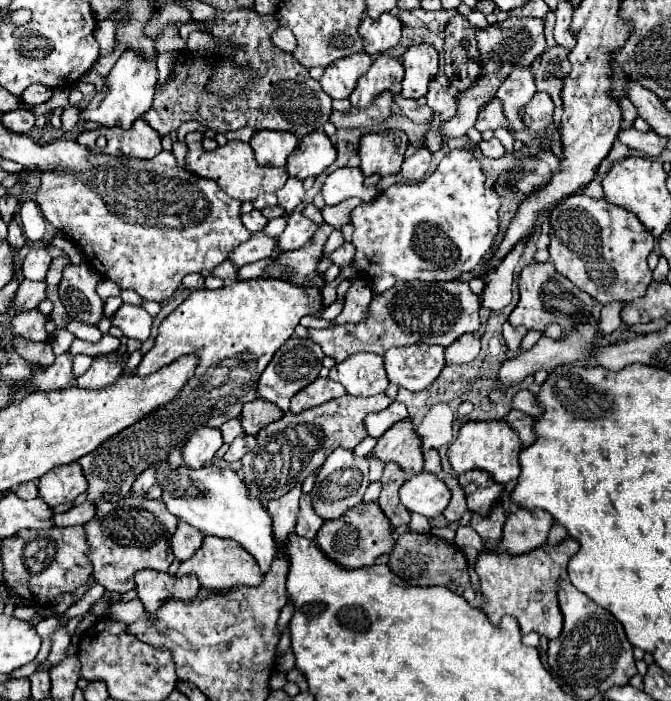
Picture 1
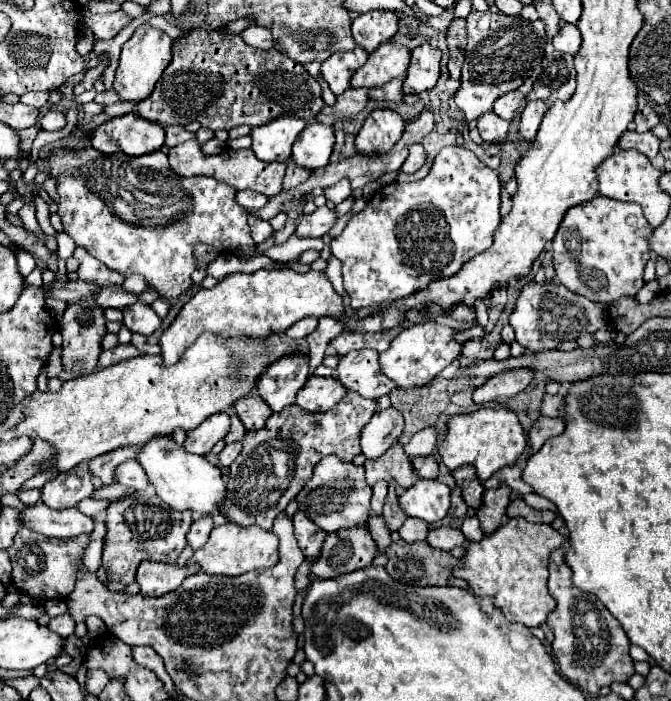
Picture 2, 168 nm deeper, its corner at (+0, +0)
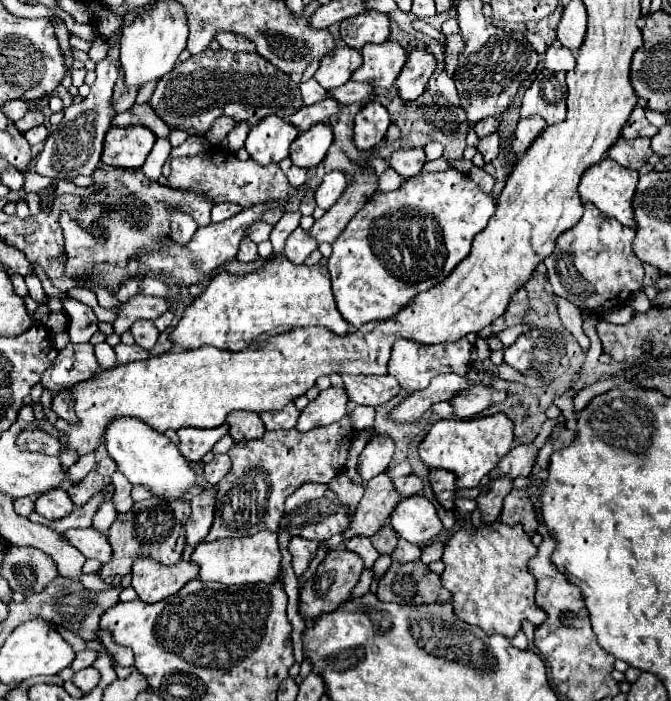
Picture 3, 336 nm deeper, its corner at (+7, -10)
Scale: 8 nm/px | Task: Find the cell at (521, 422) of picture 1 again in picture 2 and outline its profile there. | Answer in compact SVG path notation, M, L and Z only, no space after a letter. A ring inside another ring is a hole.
M540 416L540 420L530 428L528 432L528 442L534 450L540 450L542 444L552 438L552 436L558 436L560 432L564 432L564 422L560 418L546 418L546 416Z

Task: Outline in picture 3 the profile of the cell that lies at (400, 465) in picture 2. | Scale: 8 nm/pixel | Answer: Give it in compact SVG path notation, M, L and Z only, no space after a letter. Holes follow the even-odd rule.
M387 472L371 478L365 484L365 496L357 506L357 514L351 520L349 530L343 534L343 542L351 540L353 536L371 538L377 534L389 522L389 514L399 500L401 496L395 492Z

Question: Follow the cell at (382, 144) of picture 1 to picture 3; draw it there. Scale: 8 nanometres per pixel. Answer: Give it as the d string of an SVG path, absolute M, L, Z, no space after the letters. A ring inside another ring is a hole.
M367 102L355 116L353 126L355 146L359 150L371 150L383 140L389 124L391 124L389 112L379 102Z

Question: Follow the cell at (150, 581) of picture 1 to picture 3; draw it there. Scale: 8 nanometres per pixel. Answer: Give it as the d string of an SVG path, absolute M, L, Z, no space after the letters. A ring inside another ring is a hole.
M137 558L137 562L133 564L131 586L143 602L153 604L179 592L189 580L197 576L197 572L199 566L195 562L179 560L173 566L165 566L151 558Z

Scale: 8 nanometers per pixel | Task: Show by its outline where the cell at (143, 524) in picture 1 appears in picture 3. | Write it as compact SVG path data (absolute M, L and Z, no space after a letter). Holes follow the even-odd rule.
M149 498L143 502L135 502L133 508L125 514L119 514L113 526L109 528L107 540L113 548L113 558L109 564L101 568L101 578L109 576L125 576L131 572L131 566L137 558L149 556L163 564L173 564L181 560L185 548L185 522L191 514L189 502L181 498L181 502L161 502L161 498Z

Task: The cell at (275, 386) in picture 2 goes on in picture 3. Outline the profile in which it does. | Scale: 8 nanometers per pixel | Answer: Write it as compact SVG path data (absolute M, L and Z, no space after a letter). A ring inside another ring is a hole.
M287 404L279 412L263 412L261 414L261 420L265 422L267 430L289 430L289 428L295 428L297 418L299 418L299 412L297 412L295 404Z

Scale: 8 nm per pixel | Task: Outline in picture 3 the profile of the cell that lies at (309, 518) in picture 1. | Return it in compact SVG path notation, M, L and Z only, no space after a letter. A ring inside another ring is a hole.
M305 538L289 540L289 552L293 556L293 570L297 576L303 576L303 572L309 568L309 562L315 558L317 548L319 548L319 542L309 542Z

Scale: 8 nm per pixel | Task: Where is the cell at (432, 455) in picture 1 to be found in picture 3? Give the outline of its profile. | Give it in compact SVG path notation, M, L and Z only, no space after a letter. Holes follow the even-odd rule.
M409 474L409 476L403 476L403 478L393 480L393 486L395 486L395 490L397 490L403 498L409 498L409 496L415 496L415 494L421 492L423 482L421 482L415 474Z

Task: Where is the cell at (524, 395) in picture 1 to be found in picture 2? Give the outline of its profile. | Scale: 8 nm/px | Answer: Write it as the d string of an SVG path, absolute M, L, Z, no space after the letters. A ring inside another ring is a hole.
M546 394L542 400L542 408L540 414L548 416L548 418L556 418L560 414L560 408L564 406L564 396L562 394Z

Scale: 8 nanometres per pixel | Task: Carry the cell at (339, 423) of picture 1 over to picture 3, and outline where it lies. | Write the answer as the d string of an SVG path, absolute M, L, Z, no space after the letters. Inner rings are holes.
M347 414L339 422L309 432L299 432L291 428L265 432L259 440L237 442L229 450L233 468L217 484L219 492L215 520L205 540L211 542L219 538L241 538L257 534L261 530L277 532L285 498L305 482L327 484L333 476L337 476L343 470L345 460L349 456L353 434L355 432Z

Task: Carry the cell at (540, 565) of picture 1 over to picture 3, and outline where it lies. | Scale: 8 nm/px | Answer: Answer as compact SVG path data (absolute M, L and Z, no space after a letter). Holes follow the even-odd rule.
M493 522L483 524L475 530L471 524L465 524L461 530L457 530L453 538L445 544L441 558L445 562L445 572L441 574L441 580L443 586L453 594L453 608L457 618L479 626L487 634L501 634L505 638L513 638L513 634L521 630L521 620L529 620L539 626L547 618L547 614L535 606L535 578L527 570L527 560L533 554L537 554L537 548L523 532L521 524L507 526L503 522Z

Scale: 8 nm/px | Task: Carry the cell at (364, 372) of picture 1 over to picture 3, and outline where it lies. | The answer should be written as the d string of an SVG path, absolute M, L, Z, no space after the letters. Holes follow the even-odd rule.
M385 374L385 376L343 376L345 390L353 404L361 406L379 406L395 398L401 390L399 382Z

